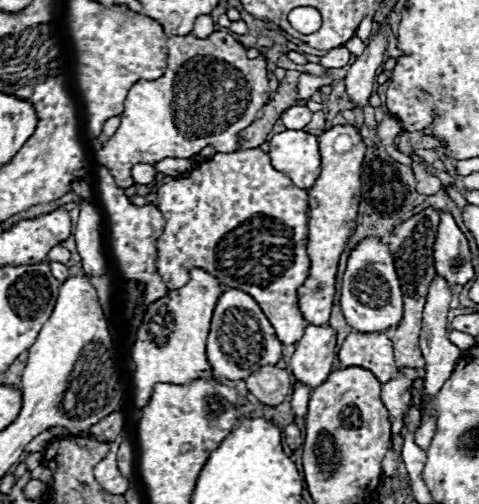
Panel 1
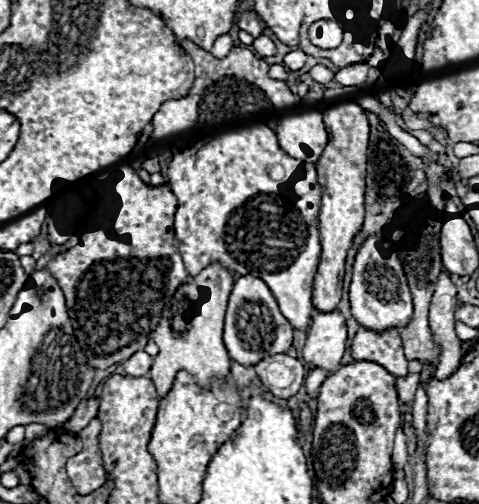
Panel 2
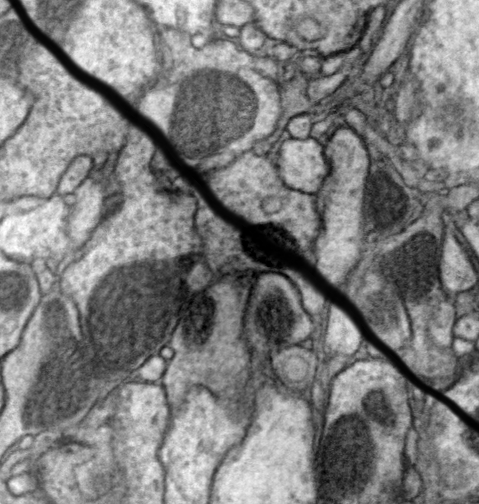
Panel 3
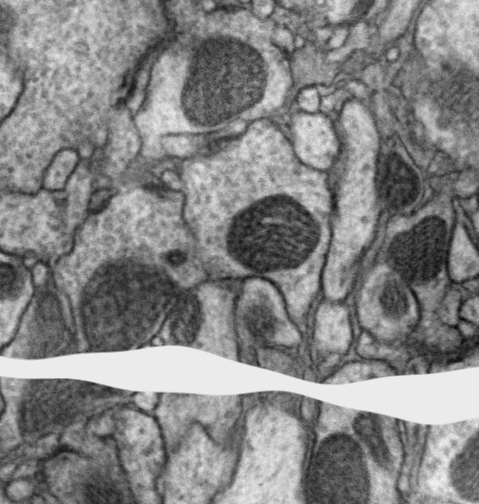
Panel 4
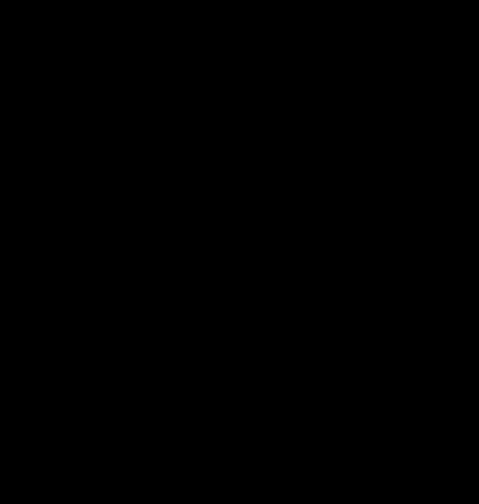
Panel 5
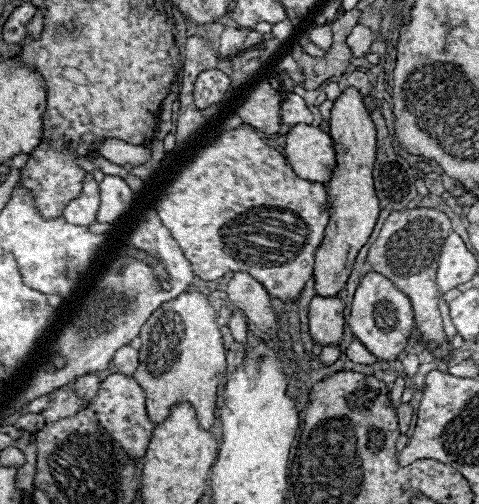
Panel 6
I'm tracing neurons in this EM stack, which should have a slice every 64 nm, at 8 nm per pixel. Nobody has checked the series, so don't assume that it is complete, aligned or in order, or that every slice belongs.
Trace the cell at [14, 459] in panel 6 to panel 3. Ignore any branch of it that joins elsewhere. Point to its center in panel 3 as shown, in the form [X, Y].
[19, 485]

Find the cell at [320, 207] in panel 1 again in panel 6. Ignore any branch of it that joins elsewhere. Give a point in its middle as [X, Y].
[353, 206]

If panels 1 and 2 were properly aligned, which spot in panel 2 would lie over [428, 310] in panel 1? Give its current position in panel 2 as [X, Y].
[434, 300]

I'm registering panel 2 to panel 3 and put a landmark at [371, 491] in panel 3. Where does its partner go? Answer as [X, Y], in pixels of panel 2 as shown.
[362, 495]

